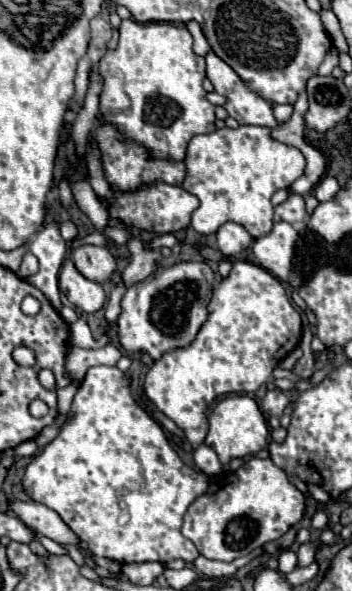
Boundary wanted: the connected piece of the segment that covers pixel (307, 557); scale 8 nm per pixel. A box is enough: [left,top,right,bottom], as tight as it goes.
[297,543,317,567]

